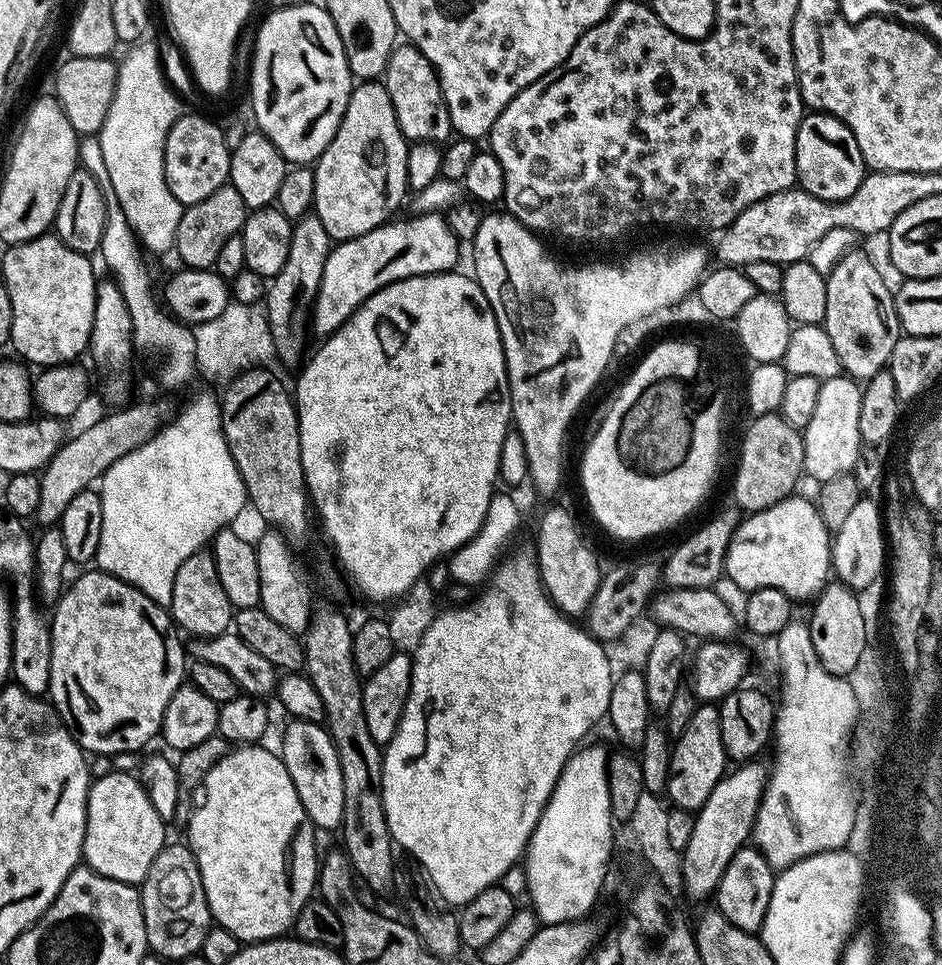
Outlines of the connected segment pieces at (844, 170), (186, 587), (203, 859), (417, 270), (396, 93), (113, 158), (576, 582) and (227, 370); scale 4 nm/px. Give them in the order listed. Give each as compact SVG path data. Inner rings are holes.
M809 111L807 115L794 128L794 176L799 187L819 200L835 202L850 198L866 175L862 150L858 150L850 126L829 112Z
M201 550L190 554L190 558L186 558L182 566L178 566L178 574L174 574L170 615L173 621L181 629L184 627L189 632L187 635L192 638L220 636L233 627L234 609L226 598L226 590L222 590L222 582L218 578L218 566L211 551Z
M240 746L235 750L229 751L227 756L217 762L212 767L210 774L206 774L202 785L204 792L204 801L199 801L198 807L193 811L187 825L188 837L187 843L192 849L198 862L198 870L202 874L202 886L206 890L208 905L212 911L212 919L219 927L230 930L242 942L263 942L265 940L274 940L285 935L284 932L293 927L296 923L296 916L302 910L302 906L308 900L313 899L314 889L318 884L318 855L316 856L316 835L317 829L308 817L307 811L303 809L302 802L299 801L298 790L295 789L294 782L291 781L290 774L284 765L281 757L271 752L264 746Z
M443 215L416 216L413 220L400 219L393 219L358 238L341 240L331 249L326 258L316 301L311 307L310 328L315 335L317 332L320 338L327 338L333 332L337 332L356 313L356 309L361 308L375 292L394 282L411 276L432 276L436 272L447 272L457 267L456 259L460 256L462 244L450 230L448 221Z
M397 46L392 49L388 68L384 71L382 83L387 88L400 132L409 142L441 142L453 135L452 123L440 80L432 63L414 46ZM448 136L448 137L447 137Z
M146 38L134 44L123 62L117 67L115 94L112 96L110 110L107 111L106 122L97 135L99 149L102 150L103 162L109 171L110 182L117 191L118 202L122 204L123 213L130 226L139 234L141 239L148 239L148 246L156 252L168 251L176 240L178 223L184 205L170 194L165 182L165 142L173 128L174 122L183 115L181 100L168 86L162 64L160 52L156 43Z
M552 508L540 520L540 529L536 532L536 553L534 559L540 570L540 578L544 581L544 590L552 603L569 618L580 618L588 611L591 600L599 588L602 577L602 569L596 565L596 556L584 545L584 540L580 537L580 532L576 529L576 524L572 521L572 516L564 508Z
M233 300L218 318L213 321L195 325L192 328L195 344L197 373L219 386L226 386L241 372L259 367L273 357L274 348L266 320L267 306L265 301L252 304L238 303Z

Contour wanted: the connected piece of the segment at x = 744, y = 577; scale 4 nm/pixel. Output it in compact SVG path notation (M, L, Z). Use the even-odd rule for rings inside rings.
M793 494L764 512L745 515L737 523L724 556L724 572L745 593L756 588L777 588L793 602L811 601L829 583L831 562L830 533L815 503Z

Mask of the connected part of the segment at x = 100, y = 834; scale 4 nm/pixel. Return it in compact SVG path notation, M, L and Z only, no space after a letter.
M113 770L106 771L105 776L100 776L91 781L88 789L88 805L86 806L86 834L84 835L84 851L82 853L82 860L87 867L93 868L98 874L102 874L106 878L114 878L118 882L126 882L133 886L143 885L146 874L150 870L150 866L154 862L154 858L158 858L158 854L166 843L164 837L164 828L166 828L166 821L158 814L158 810L154 810L154 802L150 802L148 791L144 789L143 784L132 772L115 772Z

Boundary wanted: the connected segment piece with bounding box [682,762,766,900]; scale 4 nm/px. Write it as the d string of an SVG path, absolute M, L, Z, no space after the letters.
M744 762L737 772L729 771L710 790L710 798L695 813L694 831L683 850L683 891L696 900L704 900L715 893L730 858L749 843L756 824L756 810L766 783L766 768L760 762Z

